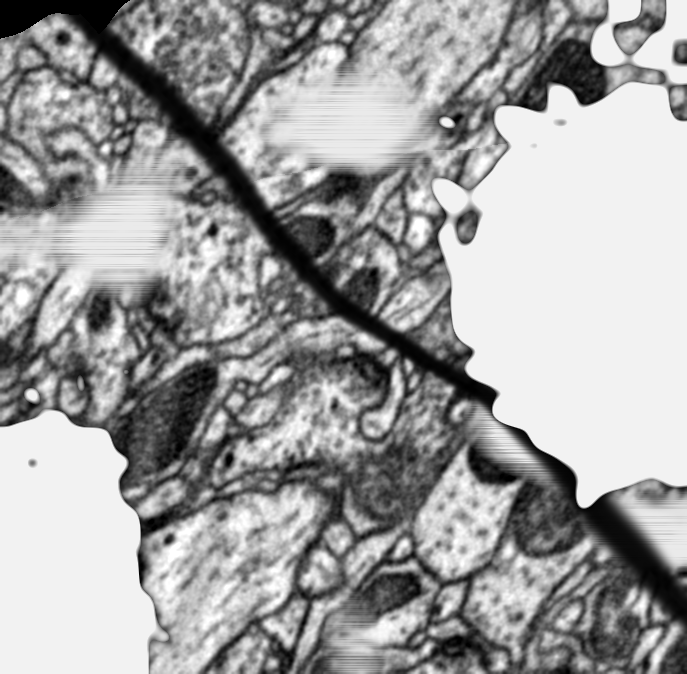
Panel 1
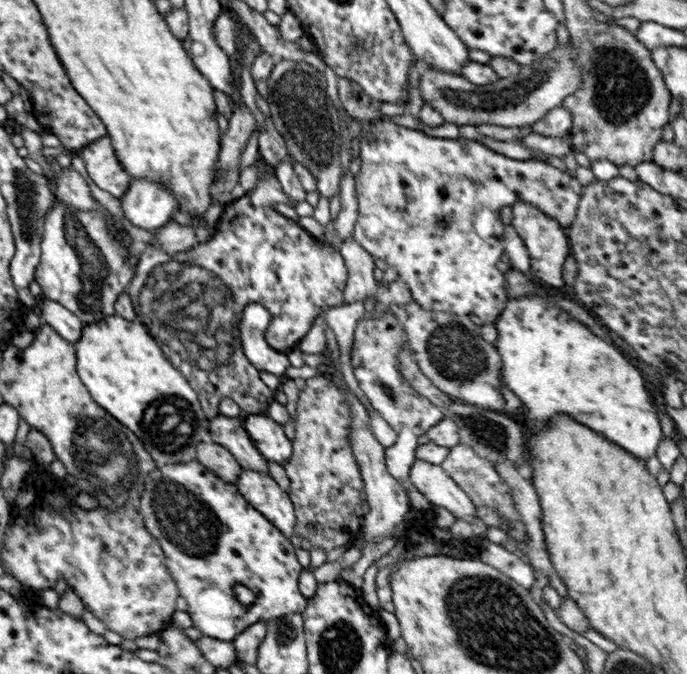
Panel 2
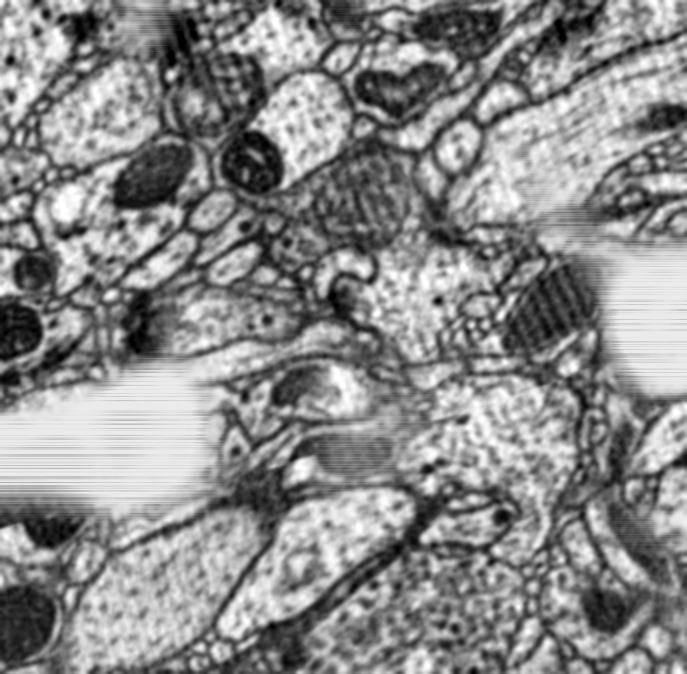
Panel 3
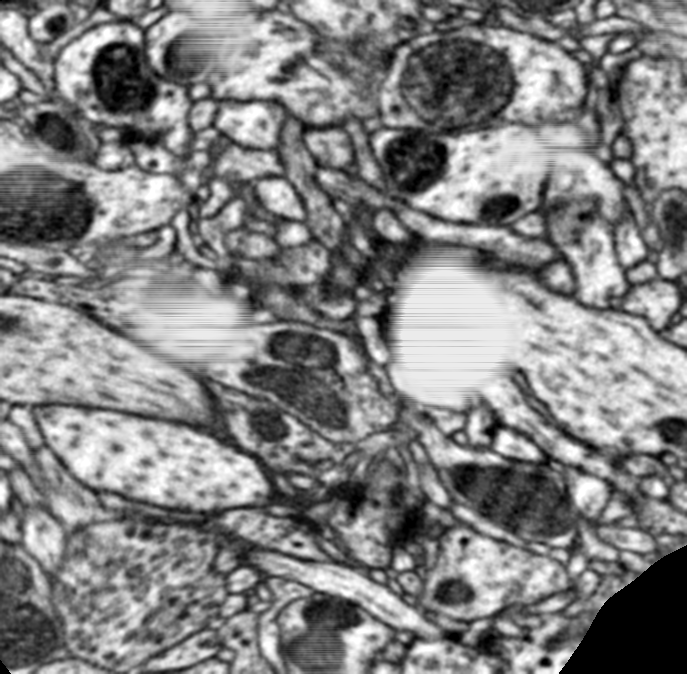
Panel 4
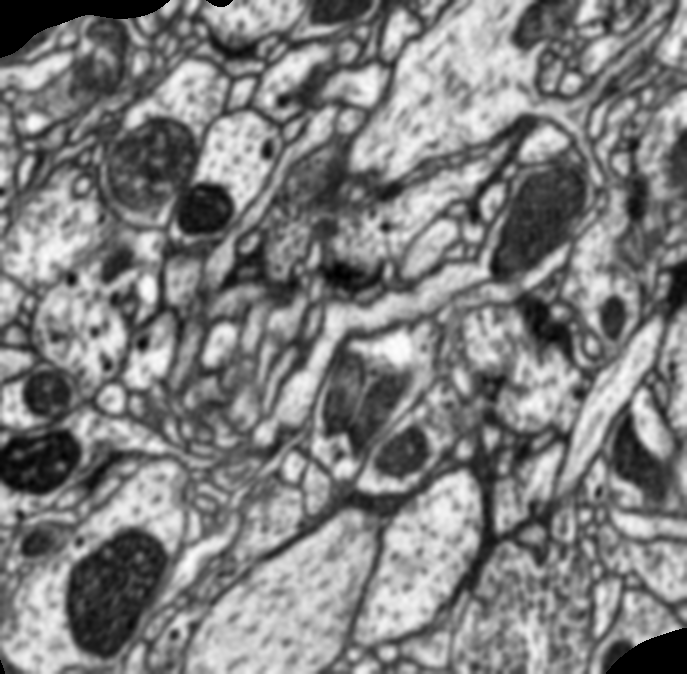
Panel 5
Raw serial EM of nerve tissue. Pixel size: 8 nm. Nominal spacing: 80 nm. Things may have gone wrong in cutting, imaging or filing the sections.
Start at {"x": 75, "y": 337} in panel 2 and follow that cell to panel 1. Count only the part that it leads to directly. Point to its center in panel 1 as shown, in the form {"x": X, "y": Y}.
{"x": 448, "y": 603}

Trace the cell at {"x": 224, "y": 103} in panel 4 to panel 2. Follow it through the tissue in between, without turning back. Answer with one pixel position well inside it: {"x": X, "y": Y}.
{"x": 258, "y": 488}

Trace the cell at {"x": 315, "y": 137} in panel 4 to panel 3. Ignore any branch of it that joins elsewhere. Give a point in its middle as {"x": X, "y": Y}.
{"x": 208, "y": 214}

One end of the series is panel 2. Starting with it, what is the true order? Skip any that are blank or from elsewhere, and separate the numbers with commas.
2, 3, 1, 5, 4

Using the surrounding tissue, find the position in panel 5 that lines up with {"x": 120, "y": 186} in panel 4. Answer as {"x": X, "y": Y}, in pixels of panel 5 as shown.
{"x": 130, "y": 502}

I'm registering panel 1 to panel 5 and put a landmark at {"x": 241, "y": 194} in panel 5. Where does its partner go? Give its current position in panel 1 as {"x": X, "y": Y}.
{"x": 458, "y": 473}

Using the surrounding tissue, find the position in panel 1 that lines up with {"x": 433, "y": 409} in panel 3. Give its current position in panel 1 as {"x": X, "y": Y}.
{"x": 260, "y": 291}

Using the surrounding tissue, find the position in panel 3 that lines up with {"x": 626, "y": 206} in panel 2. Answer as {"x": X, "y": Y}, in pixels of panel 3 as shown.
{"x": 503, "y": 603}

